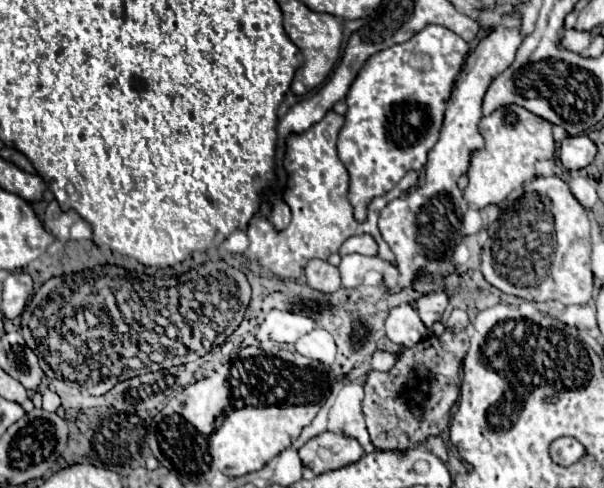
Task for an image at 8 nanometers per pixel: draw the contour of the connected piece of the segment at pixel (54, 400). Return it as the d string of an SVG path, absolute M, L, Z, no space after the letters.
M43 389L43 407L49 411L57 411L61 406L61 399L57 393L53 393L51 389Z

